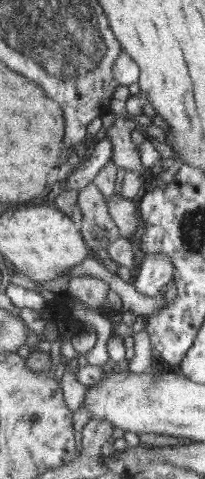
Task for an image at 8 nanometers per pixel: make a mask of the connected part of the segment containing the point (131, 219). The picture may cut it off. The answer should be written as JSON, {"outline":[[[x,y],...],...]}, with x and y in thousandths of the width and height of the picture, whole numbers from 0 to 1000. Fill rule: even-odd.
{"outline":[[[576,405],[522,422],[537,449],[556,455],[590,495],[654,499],[688,484],[698,457],[678,441],[673,418],[644,420]]]}

